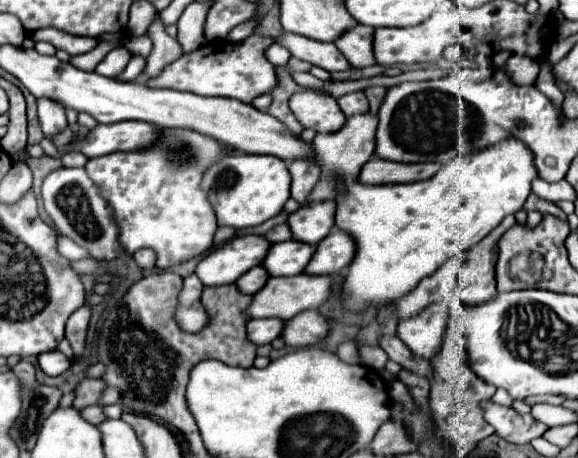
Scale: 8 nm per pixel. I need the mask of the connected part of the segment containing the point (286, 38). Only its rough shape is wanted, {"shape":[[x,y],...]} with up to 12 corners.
{"shape":[[287,31],[273,41],[329,73],[351,67],[333,43]]}

